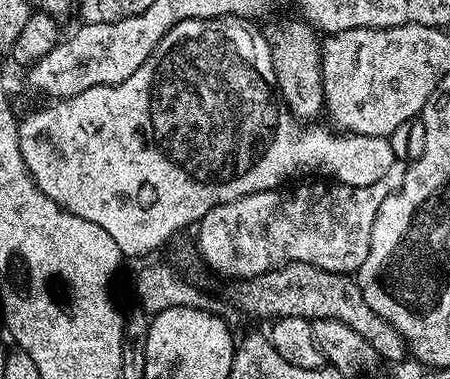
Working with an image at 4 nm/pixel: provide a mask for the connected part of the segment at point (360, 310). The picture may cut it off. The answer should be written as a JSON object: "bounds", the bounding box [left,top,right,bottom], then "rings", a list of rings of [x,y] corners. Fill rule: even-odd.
{"bounds":[233,261,407,362],"rings":[[[290,261],[278,268],[269,269],[258,277],[238,280],[234,285],[237,285],[233,289],[234,303],[253,317],[302,317],[311,322],[333,319],[345,323],[358,335],[363,335],[363,339],[375,347],[382,362],[401,361],[407,357],[407,346],[399,331],[395,331],[387,319],[371,311],[367,299],[363,299],[360,284],[348,273],[332,273],[302,261]]]}

